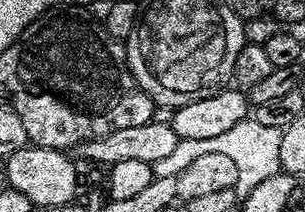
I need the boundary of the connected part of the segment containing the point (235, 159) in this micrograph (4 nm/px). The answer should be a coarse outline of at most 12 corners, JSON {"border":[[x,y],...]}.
{"border":[[241,119],[220,137],[179,139],[154,177],[176,177],[200,153],[236,165],[246,196],[279,174],[283,128]]}

